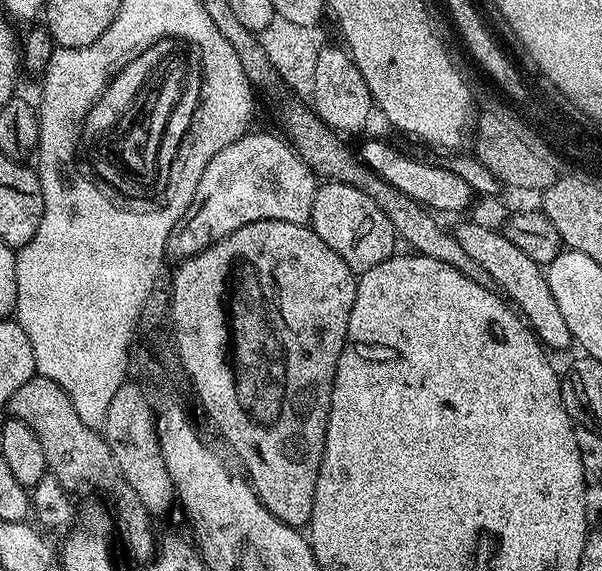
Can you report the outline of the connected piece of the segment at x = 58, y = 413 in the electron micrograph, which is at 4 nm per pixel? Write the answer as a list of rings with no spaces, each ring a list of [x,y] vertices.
[[[37,374],[24,382],[11,396],[8,412],[13,419],[26,422],[35,432],[45,455],[47,473],[66,490],[96,481],[111,465],[108,444],[103,435],[82,422],[69,396],[50,378]]]

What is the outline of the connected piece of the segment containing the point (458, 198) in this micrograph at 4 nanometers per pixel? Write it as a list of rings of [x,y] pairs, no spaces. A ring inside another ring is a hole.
[[[380,140],[365,142],[362,159],[386,182],[390,182],[390,186],[398,186],[398,190],[402,190],[402,194],[410,194],[412,200],[416,200],[433,213],[467,213],[474,203],[474,193],[464,178],[452,173],[446,166],[435,168],[432,164],[423,164],[420,160],[400,156],[398,149],[391,148],[390,145],[383,144]]]

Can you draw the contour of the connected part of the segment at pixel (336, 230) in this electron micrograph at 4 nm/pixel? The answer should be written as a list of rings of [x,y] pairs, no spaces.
[[[337,180],[317,187],[310,226],[318,238],[322,238],[322,242],[326,242],[326,246],[330,246],[330,250],[334,250],[334,254],[338,254],[338,258],[357,274],[378,266],[378,262],[386,262],[397,251],[398,237],[390,218],[386,218],[362,190],[354,190],[354,186],[346,186]]]

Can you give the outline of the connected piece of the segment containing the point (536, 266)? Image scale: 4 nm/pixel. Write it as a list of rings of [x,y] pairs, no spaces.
[[[465,222],[454,228],[456,240],[478,262],[478,266],[485,268],[494,277],[497,289],[511,300],[522,313],[529,328],[535,332],[545,349],[573,347],[574,341],[570,334],[570,326],[566,326],[566,318],[562,318],[562,310],[554,302],[554,294],[550,294],[550,286],[545,269],[530,254],[522,254],[514,242],[503,231],[486,224]]]

